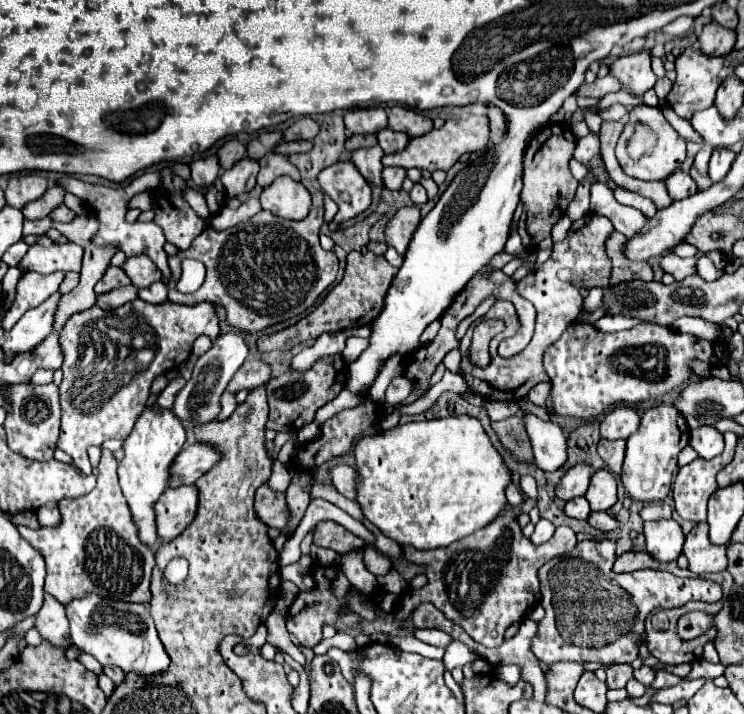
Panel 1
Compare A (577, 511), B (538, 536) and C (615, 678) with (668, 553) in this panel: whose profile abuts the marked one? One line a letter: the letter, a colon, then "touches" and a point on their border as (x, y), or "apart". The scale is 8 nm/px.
A: apart
B: apart
C: apart

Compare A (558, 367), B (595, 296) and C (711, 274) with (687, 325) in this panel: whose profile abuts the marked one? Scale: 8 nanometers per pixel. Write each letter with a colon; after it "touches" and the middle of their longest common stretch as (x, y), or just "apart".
A: touches (684, 332)
B: apart
C: apart

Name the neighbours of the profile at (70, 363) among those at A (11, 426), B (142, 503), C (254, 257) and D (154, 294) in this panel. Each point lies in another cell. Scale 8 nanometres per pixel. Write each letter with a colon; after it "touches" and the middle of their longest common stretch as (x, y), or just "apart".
A: touches (60, 416)
B: touches (134, 424)
C: touches (192, 304)
D: touches (150, 302)

